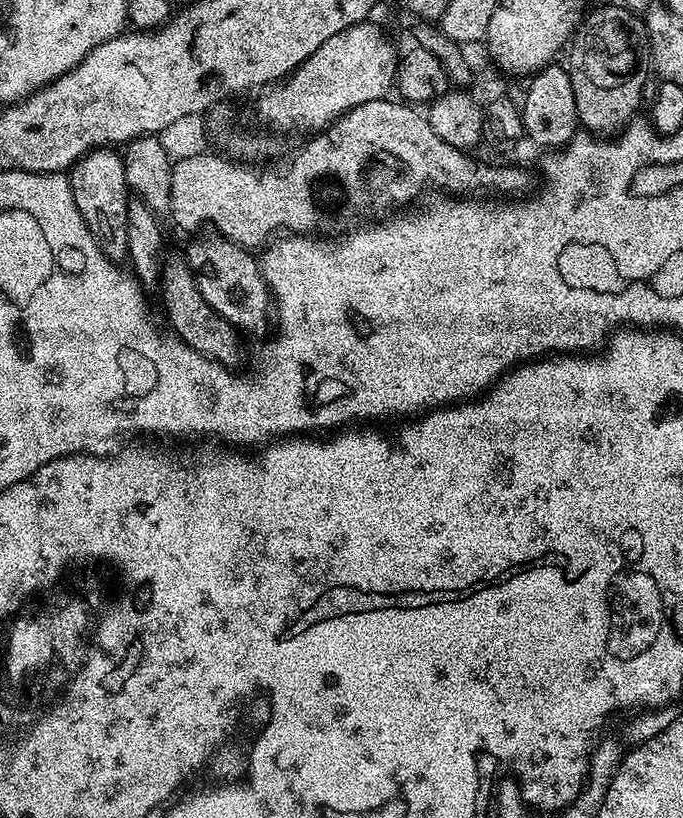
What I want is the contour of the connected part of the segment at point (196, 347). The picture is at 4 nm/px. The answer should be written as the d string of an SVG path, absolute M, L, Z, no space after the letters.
M185 259L172 260L163 265L163 275L159 283L159 291L164 291L164 312L168 315L168 324L176 331L175 339L179 341L185 348L190 348L197 352L200 356L204 356L207 360L212 360L215 364L220 364L221 367L232 370L235 369L235 364L240 360L240 340L237 329L232 325L227 324L209 304L204 301L202 294L196 285L196 277Z

